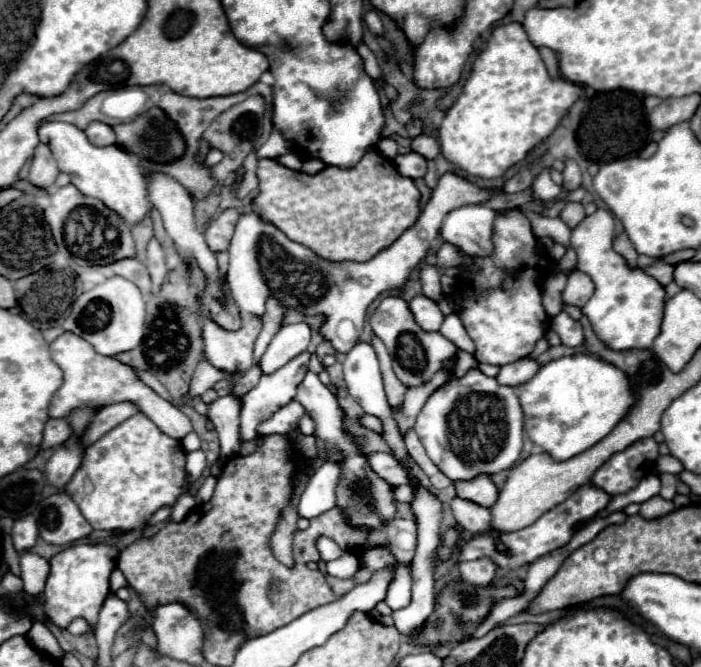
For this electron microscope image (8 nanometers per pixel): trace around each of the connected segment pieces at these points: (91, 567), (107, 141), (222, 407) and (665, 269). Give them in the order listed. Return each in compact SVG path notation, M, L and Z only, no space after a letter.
M77 542L49 560L49 576L43 590L43 610L51 624L67 628L71 620L85 618L89 630L95 632L99 610L111 592L109 576L117 568L119 548L113 544L83 544Z
M91 122L85 130L87 138L91 140L91 144L95 146L111 146L115 144L115 134L113 134L113 128L103 124L103 122Z
M217 398L209 408L209 420L215 424L221 442L221 458L229 458L229 454L239 454L239 398Z
M655 264L651 268L645 270L649 276L653 276L655 280L659 280L659 284L667 286L673 280L673 266L671 264Z

